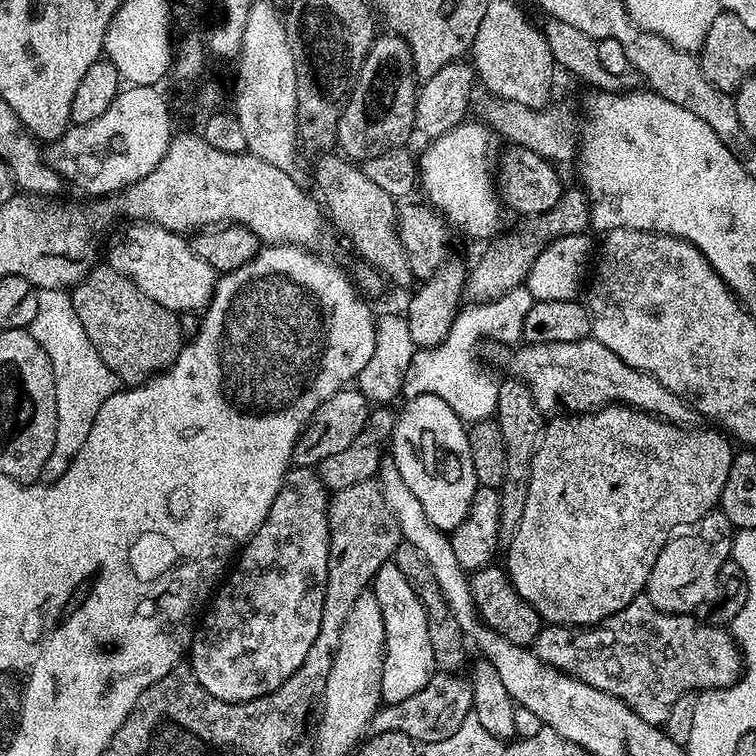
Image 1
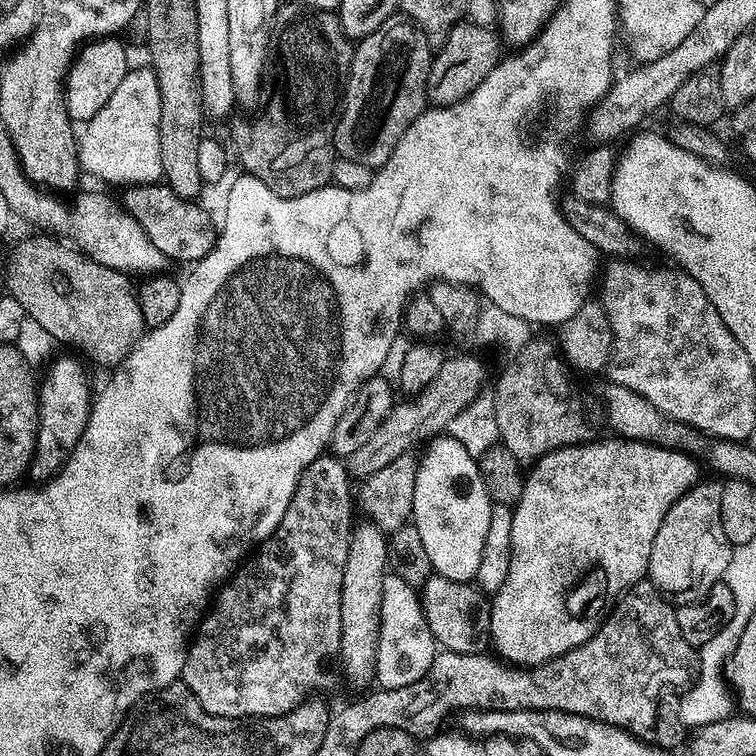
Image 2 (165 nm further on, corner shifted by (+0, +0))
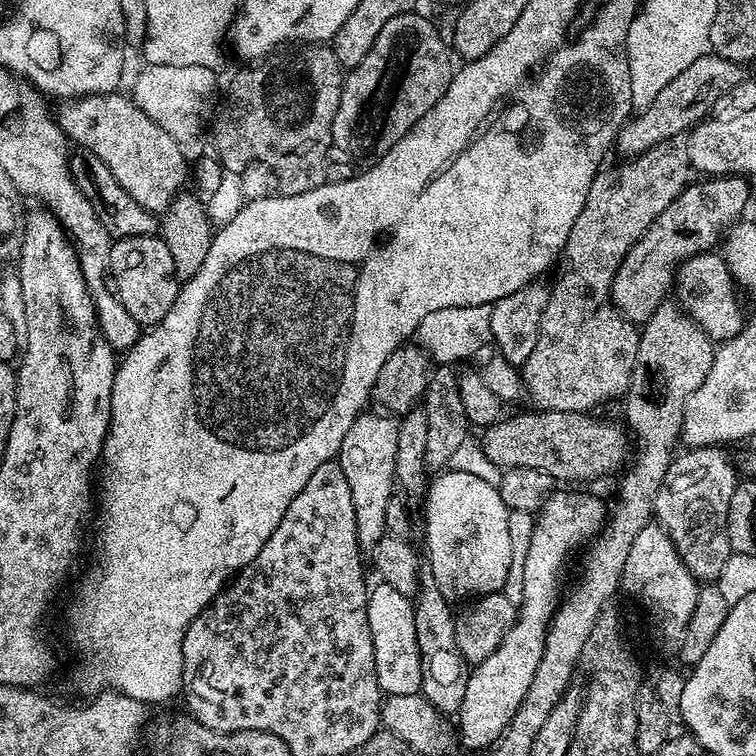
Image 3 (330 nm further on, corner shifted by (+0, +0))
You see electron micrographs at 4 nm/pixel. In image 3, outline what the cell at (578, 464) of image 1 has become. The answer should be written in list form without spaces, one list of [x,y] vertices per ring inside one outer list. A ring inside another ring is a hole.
[[[553,491],[535,517],[536,525],[530,538],[530,550],[526,550],[526,574],[522,602],[518,606],[516,621],[502,638],[498,650],[481,664],[471,669],[466,682],[466,698],[458,713],[458,736],[468,748],[491,749],[508,729],[530,682],[534,682],[534,670],[542,662],[544,635],[562,600],[560,571],[575,548],[583,549],[604,527],[606,504],[596,496],[584,492]]]

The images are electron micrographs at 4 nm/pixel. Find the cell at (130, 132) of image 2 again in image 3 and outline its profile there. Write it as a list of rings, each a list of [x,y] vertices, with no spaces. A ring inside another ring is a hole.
[[[148,64],[141,70],[130,96],[151,120],[162,126],[162,130],[186,146],[201,132],[203,126],[205,129],[213,115],[216,92],[214,72],[213,67],[205,64]]]

